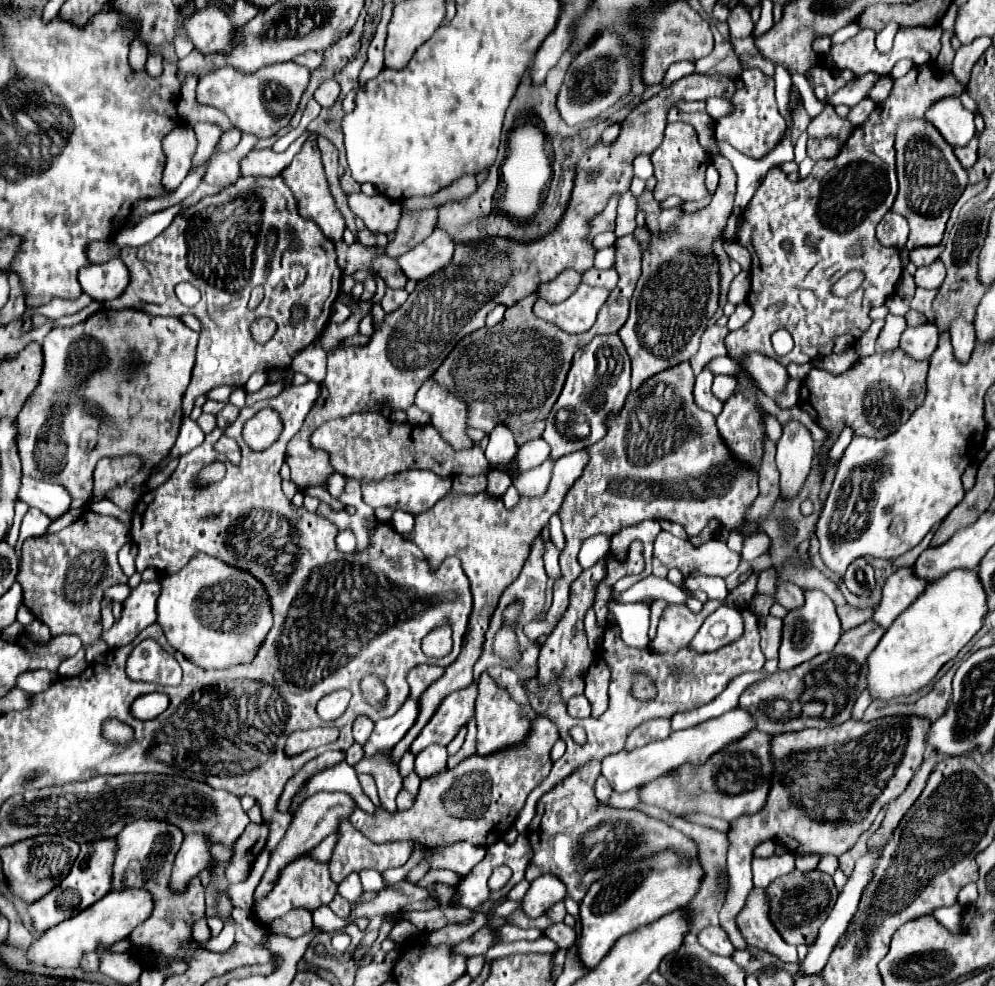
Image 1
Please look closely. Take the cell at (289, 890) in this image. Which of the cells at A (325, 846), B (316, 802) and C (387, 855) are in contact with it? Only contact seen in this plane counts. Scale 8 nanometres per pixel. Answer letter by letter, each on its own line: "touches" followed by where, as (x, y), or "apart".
A: touches (316, 860)
B: touches (278, 877)
C: touches (330, 875)

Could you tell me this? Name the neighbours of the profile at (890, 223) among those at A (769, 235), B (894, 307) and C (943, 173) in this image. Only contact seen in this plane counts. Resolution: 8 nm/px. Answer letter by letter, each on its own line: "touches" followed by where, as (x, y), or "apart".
A: touches (878, 239)
B: apart
C: touches (907, 223)

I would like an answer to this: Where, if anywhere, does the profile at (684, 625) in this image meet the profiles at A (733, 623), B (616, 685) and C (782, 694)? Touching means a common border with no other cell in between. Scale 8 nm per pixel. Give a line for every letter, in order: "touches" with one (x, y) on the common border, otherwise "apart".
A: touches (702, 622)
B: touches (676, 651)
C: apart

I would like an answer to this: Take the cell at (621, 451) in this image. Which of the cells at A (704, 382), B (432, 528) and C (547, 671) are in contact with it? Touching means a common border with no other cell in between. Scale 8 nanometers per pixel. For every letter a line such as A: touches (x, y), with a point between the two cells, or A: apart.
A: touches (697, 404)
B: touches (575, 480)
C: touches (567, 602)

